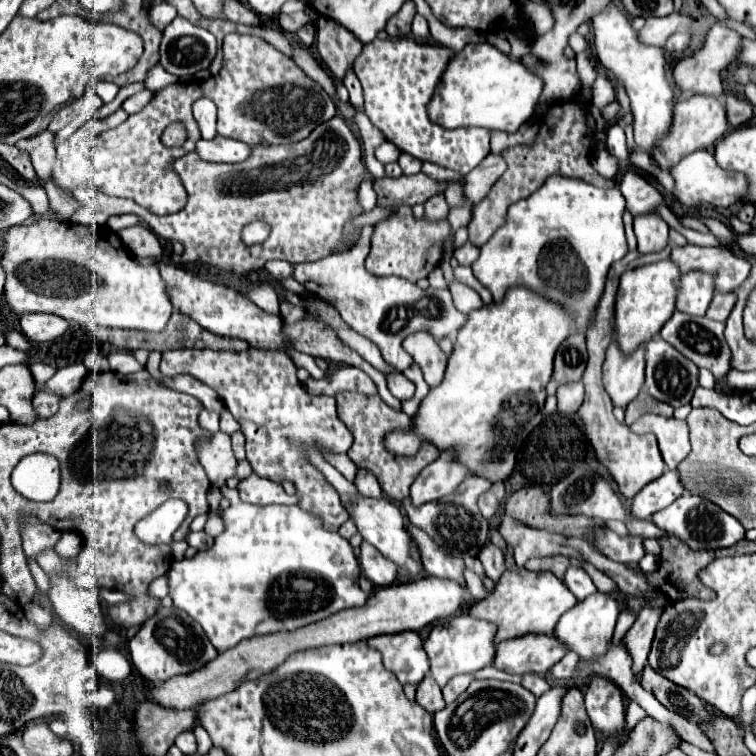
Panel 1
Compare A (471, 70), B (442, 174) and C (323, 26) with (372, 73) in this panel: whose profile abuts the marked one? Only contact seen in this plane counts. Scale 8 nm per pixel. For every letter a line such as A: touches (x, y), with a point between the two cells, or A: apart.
A: touches (430, 100)
B: touches (444, 167)
C: touches (357, 57)

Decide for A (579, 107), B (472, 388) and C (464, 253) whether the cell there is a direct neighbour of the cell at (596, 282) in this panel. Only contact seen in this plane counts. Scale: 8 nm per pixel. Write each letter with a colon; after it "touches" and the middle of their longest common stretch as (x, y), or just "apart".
A: touches (538, 188)
B: touches (542, 297)
C: touches (477, 257)

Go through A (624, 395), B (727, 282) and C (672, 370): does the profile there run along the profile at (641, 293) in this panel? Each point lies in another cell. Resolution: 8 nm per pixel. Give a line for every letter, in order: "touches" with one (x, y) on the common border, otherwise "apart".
A: touches (622, 352)
B: touches (676, 265)
C: touches (650, 339)

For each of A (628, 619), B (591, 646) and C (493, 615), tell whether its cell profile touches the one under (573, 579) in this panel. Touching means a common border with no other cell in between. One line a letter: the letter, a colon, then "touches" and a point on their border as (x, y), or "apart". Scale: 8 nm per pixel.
A: apart
B: touches (588, 596)
C: touches (570, 591)

